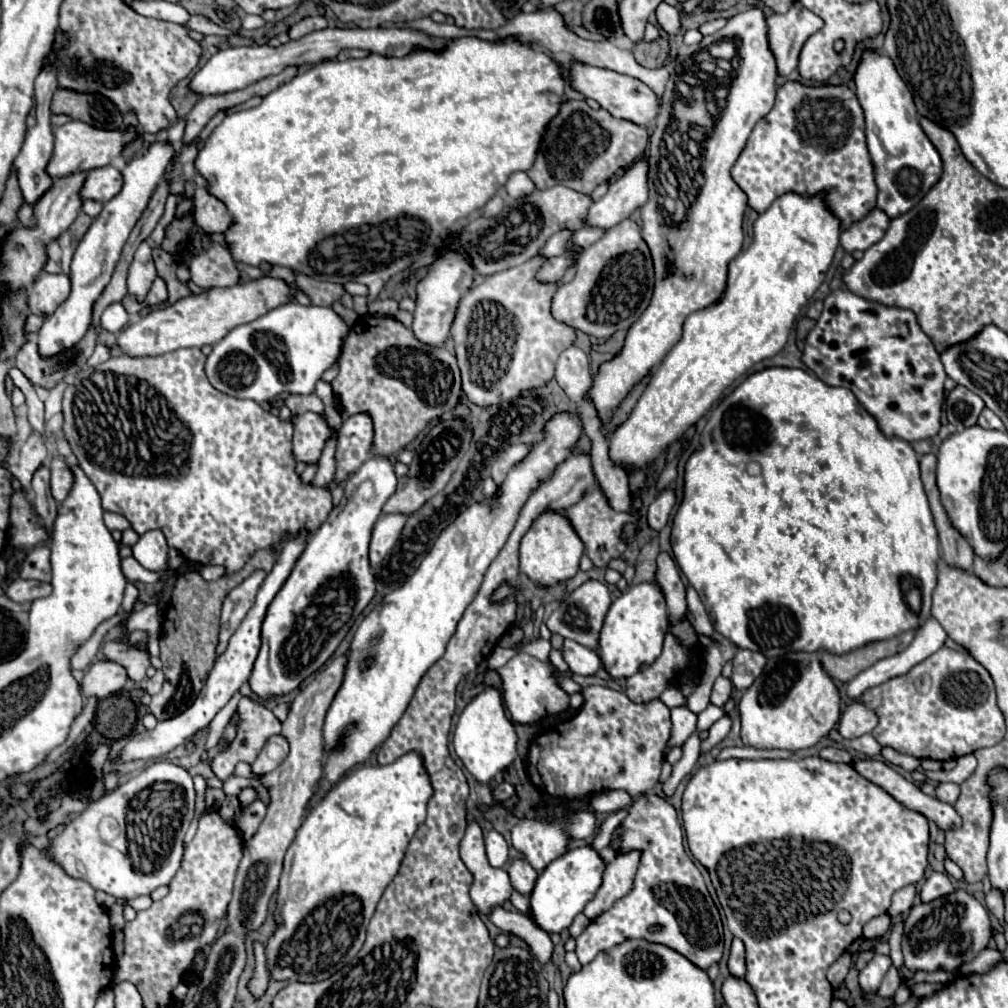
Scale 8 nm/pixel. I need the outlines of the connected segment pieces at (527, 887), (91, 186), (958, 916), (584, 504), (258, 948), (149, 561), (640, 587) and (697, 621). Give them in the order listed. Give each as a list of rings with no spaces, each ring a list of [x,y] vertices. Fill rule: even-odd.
[[[515,859],[511,865],[505,867],[509,877],[511,877],[511,885],[515,891],[519,891],[521,895],[529,897],[533,887],[535,887],[535,881],[537,881],[537,871],[523,859]]]
[[[115,167],[91,169],[85,177],[79,197],[103,203],[115,197],[115,193],[119,193],[119,185],[123,185],[123,181],[119,181],[119,171]]]
[[[955,891],[947,897],[939,897],[929,903],[913,907],[905,919],[905,933],[901,949],[905,967],[909,971],[935,971],[957,969],[965,961],[973,959],[991,939],[991,925],[987,909],[969,893]]]
[[[593,489],[593,491],[587,491],[581,501],[577,501],[575,505],[571,505],[569,509],[565,509],[565,517],[571,521],[571,527],[575,529],[575,533],[579,535],[579,539],[583,541],[585,545],[585,553],[589,555],[589,559],[595,563],[595,567],[607,567],[607,563],[615,557],[621,557],[621,553],[625,551],[627,543],[623,541],[621,533],[623,533],[623,527],[627,523],[637,523],[639,521],[639,513],[637,511],[625,511],[625,513],[619,513],[615,511],[605,493],[601,489]]]
[[[257,943],[255,945],[255,957],[257,957],[257,969],[255,969],[255,977],[251,979],[249,983],[249,989],[253,995],[263,995],[265,989],[267,989],[267,967],[265,967],[265,951],[263,951],[263,945]]]
[[[147,531],[133,545],[133,557],[149,571],[165,571],[167,555],[169,555],[169,547],[161,531]]]
[[[645,581],[629,587],[627,593],[613,601],[601,629],[599,657],[603,661],[603,667],[615,679],[635,675],[639,669],[651,665],[651,661],[659,657],[667,631],[669,631],[667,603],[659,585],[655,581],[651,583]]]
[[[687,587],[687,605],[689,605],[689,617],[691,617],[691,625],[695,627],[695,631],[699,635],[705,635],[705,637],[713,637],[713,625],[711,625],[711,619],[697,595],[697,591],[693,587]]]

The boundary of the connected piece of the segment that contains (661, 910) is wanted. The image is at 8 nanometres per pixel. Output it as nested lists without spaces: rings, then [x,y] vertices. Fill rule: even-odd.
[[[641,795],[629,807],[629,817],[623,821],[623,835],[615,841],[619,851],[641,849],[641,863],[635,875],[635,885],[629,895],[619,899],[609,911],[593,919],[589,927],[575,939],[577,957],[583,965],[591,963],[601,951],[607,951],[627,939],[645,939],[661,943],[685,955],[701,969],[717,963],[723,955],[723,925],[717,907],[713,905],[705,881],[683,849],[683,831],[675,809],[665,797]],[[661,923],[665,929],[649,933],[649,927]]]

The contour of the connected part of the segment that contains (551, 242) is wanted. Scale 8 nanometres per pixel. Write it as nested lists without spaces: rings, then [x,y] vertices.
[[[559,229],[557,233],[553,233],[549,239],[547,239],[547,243],[539,249],[539,255],[541,257],[559,257],[559,255],[563,255],[565,253],[565,247],[567,247],[567,243],[571,241],[571,237],[573,237],[573,231],[571,229]]]

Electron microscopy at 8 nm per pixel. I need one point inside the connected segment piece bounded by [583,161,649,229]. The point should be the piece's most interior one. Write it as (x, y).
(625, 195)

